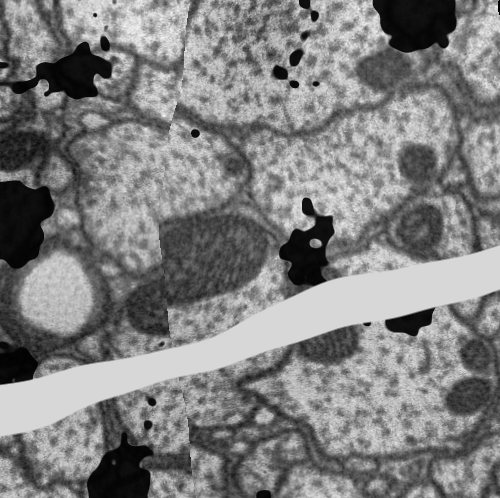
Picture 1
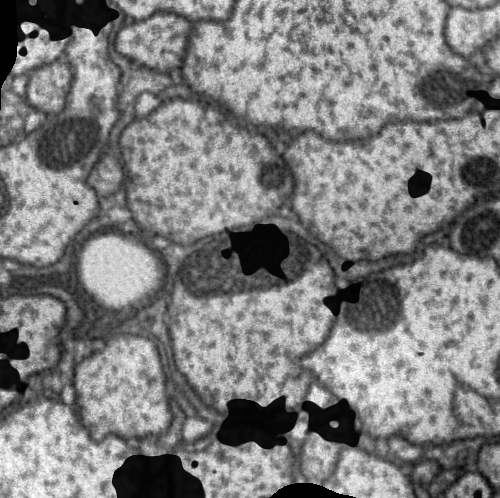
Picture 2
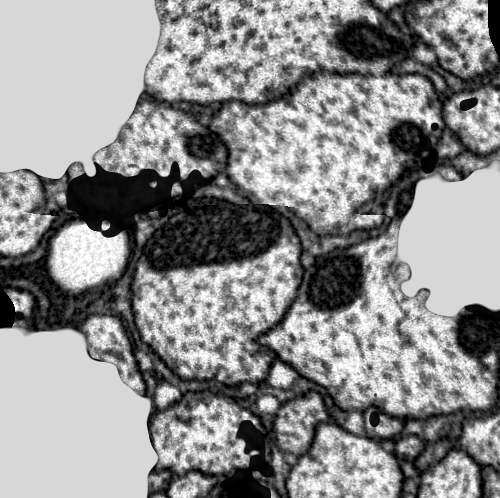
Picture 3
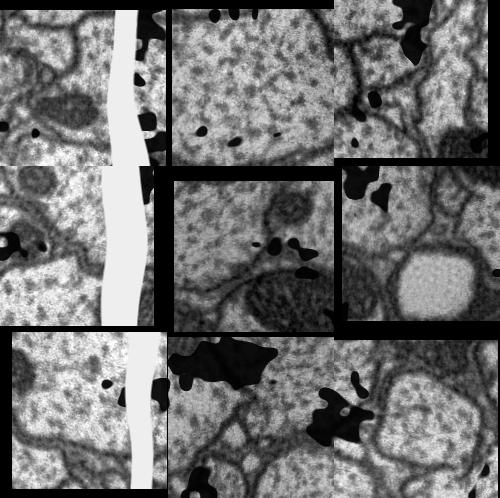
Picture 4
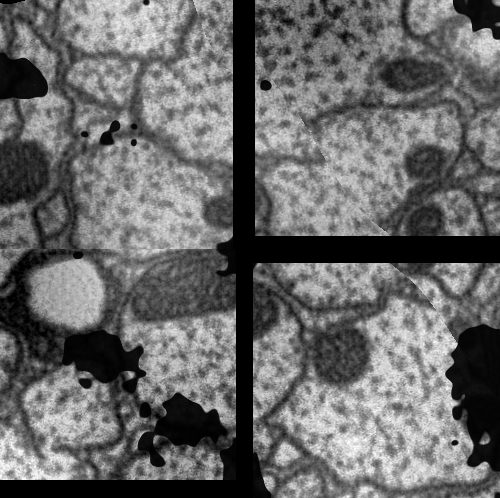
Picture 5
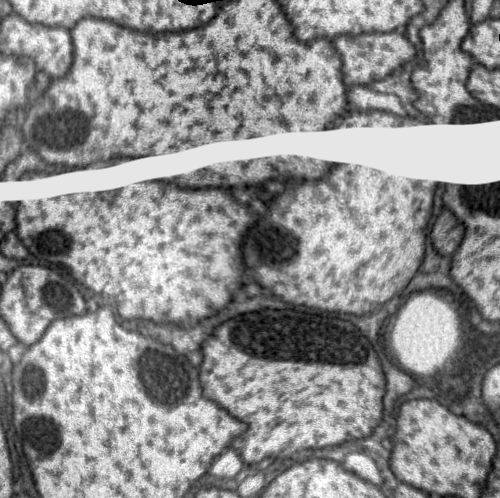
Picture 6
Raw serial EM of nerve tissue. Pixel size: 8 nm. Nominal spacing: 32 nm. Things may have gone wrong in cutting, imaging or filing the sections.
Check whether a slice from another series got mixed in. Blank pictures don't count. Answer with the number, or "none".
none

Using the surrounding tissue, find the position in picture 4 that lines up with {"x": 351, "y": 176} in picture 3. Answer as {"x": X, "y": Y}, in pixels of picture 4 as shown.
{"x": 94, "y": 222}

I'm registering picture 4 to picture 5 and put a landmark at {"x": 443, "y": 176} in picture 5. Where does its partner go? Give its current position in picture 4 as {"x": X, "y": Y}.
{"x": 14, "y": 193}

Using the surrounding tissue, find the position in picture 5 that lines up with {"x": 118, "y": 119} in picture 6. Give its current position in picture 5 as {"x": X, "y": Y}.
{"x": 360, "y": 69}

